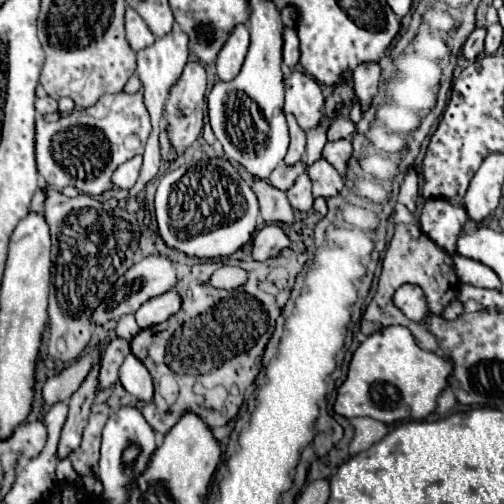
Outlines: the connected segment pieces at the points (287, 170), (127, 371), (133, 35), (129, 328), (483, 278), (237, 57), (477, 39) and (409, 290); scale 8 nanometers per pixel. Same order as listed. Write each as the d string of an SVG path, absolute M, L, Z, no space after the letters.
M301 160L299 164L295 164L295 166L279 164L279 166L271 172L269 182L271 182L275 188L279 188L279 190L287 190L287 188L291 188L291 184L295 182L295 178L297 178L301 172L305 172L305 168L307 168L307 164L305 164L303 160Z
M129 354L125 358L125 362L119 368L119 380L123 384L123 388L139 398L139 400L151 400L153 396L153 382L151 376L147 372L147 368L141 364L141 360L137 360L133 354Z
M127 8L125 30L127 30L127 42L135 52L139 52L139 50L143 50L155 42L155 36L151 34L149 26L133 8Z
M127 314L127 316L121 316L121 318L117 320L117 326L115 326L115 336L121 336L121 338L131 340L133 336L137 336L137 332L139 332L139 330L141 330L141 328L137 326L135 316L133 316L133 314Z
M453 256L453 262L455 262L455 274L459 276L461 282L473 284L479 288L487 288L487 290L499 290L499 292L503 290L497 274L485 264L463 258L463 256Z
M237 24L229 32L229 38L223 44L223 48L215 60L217 76L221 80L233 80L239 74L245 54L247 54L247 48L249 48L249 30L245 24Z
M475 28L475 32L467 38L465 46L463 46L463 56L467 60L475 60L481 52L483 52L483 40L485 40L487 30L485 28Z
M405 284L403 288L399 288L393 296L395 304L411 318L411 320L425 320L425 312L427 312L427 304L425 304L425 296L421 288L415 288L411 284Z

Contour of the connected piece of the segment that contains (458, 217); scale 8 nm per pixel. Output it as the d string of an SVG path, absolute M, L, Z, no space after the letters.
M433 198L427 200L421 210L421 230L435 240L443 250L453 252L455 240L461 234L461 228L467 220L465 206L449 204L447 200Z

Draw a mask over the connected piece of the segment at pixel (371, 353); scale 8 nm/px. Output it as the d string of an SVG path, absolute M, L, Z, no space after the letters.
M383 328L355 350L347 380L337 392L335 412L345 418L369 416L381 422L421 420L437 408L437 398L449 386L451 374L453 362L443 354L419 348L407 328Z

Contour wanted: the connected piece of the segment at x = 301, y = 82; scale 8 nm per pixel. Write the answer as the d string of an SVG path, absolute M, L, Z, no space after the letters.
M291 70L291 76L285 78L285 112L291 112L303 130L311 130L323 118L321 86L315 78L307 76L301 70Z

